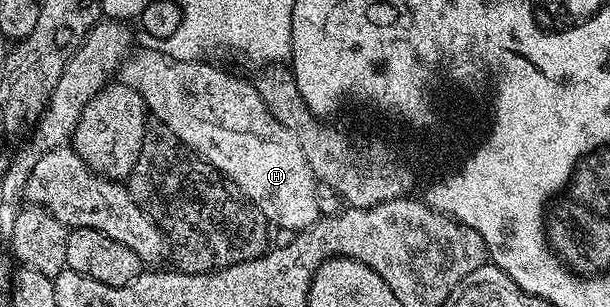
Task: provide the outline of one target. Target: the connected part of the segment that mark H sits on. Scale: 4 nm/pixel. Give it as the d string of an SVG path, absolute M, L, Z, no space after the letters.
M137 50L122 68L123 82L144 98L145 108L156 114L171 131L195 151L211 167L217 167L230 182L237 183L242 193L267 217L269 224L292 229L297 233L313 227L321 218L316 196L317 180L308 167L302 153L302 145L286 125L282 125L270 113L264 96L252 83L211 67L208 61L182 61L171 53Z

